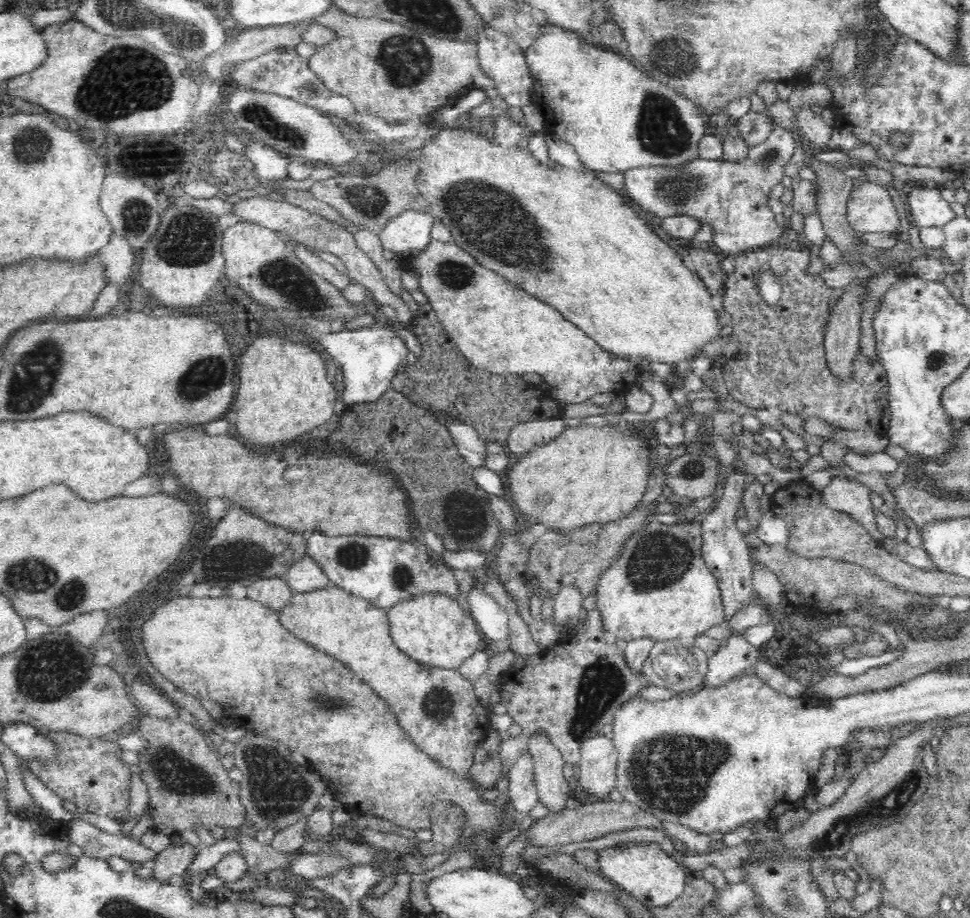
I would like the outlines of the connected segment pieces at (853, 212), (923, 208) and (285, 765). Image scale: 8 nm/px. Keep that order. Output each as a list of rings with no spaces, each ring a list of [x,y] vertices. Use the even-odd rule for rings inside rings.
[[[861,180],[855,183],[847,201],[847,220],[856,233],[892,233],[897,234],[902,224],[902,212],[898,204],[892,201],[892,196],[886,191],[886,186]]]
[[[913,184],[907,193],[912,218],[918,228],[942,227],[954,220],[954,212],[940,192],[941,188],[936,185]]]
[[[248,732],[236,746],[234,753],[235,768],[242,771],[243,779],[239,783],[239,798],[245,806],[246,822],[235,831],[240,837],[255,838],[258,832],[272,829],[274,833],[295,826],[301,819],[308,819],[320,806],[320,797],[330,793],[328,784],[317,773],[298,765],[290,757],[288,747],[262,735]]]

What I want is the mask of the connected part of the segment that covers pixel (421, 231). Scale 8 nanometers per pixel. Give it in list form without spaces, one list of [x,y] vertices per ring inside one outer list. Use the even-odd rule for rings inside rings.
[[[408,210],[387,222],[379,234],[383,248],[402,256],[412,250],[422,250],[431,241],[435,219],[429,212]]]

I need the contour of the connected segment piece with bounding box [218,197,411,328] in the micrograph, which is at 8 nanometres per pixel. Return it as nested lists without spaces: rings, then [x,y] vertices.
[[[262,197],[236,202],[232,205],[229,214],[218,218],[222,231],[226,231],[238,223],[257,223],[259,226],[272,230],[276,234],[286,235],[286,237],[290,237],[290,239],[302,243],[306,247],[313,248],[313,250],[327,252],[333,254],[336,258],[340,258],[348,269],[347,276],[350,284],[360,284],[360,286],[368,288],[369,292],[379,302],[379,306],[390,305],[394,307],[397,311],[397,317],[393,324],[409,328],[411,314],[408,306],[388,289],[381,272],[376,269],[372,260],[356,245],[354,234],[346,228],[340,228],[340,224],[332,223],[330,220],[314,215],[301,207],[292,206],[292,204],[283,201],[267,200]]]

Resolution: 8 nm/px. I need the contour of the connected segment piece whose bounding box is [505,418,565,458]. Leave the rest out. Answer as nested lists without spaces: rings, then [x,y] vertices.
[[[561,418],[554,420],[534,420],[516,424],[510,431],[506,451],[514,452],[518,457],[524,457],[536,446],[547,445],[550,438],[557,438],[565,429]]]

